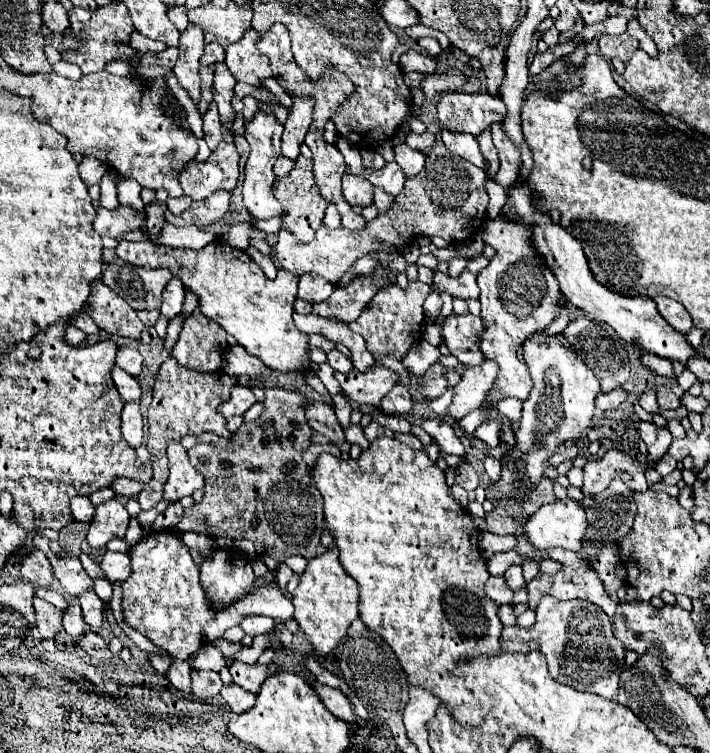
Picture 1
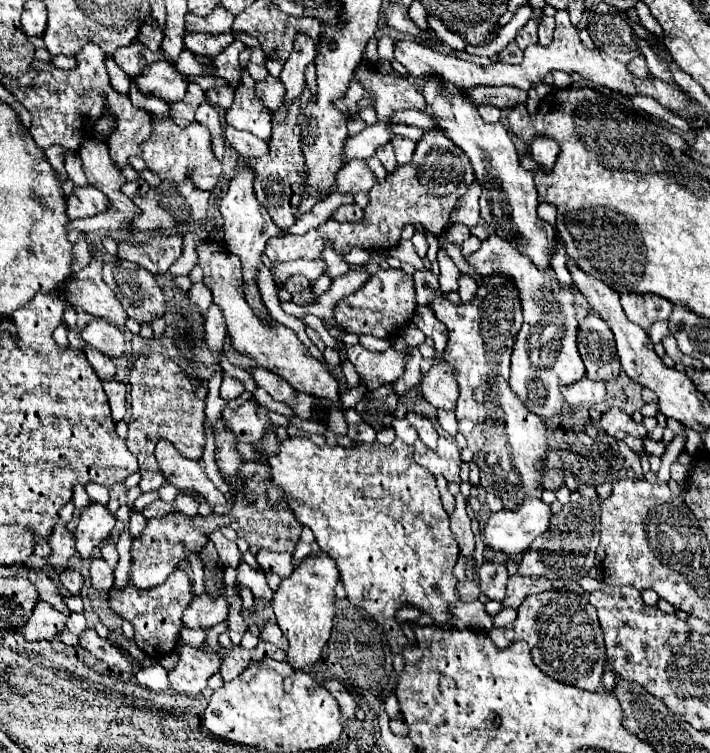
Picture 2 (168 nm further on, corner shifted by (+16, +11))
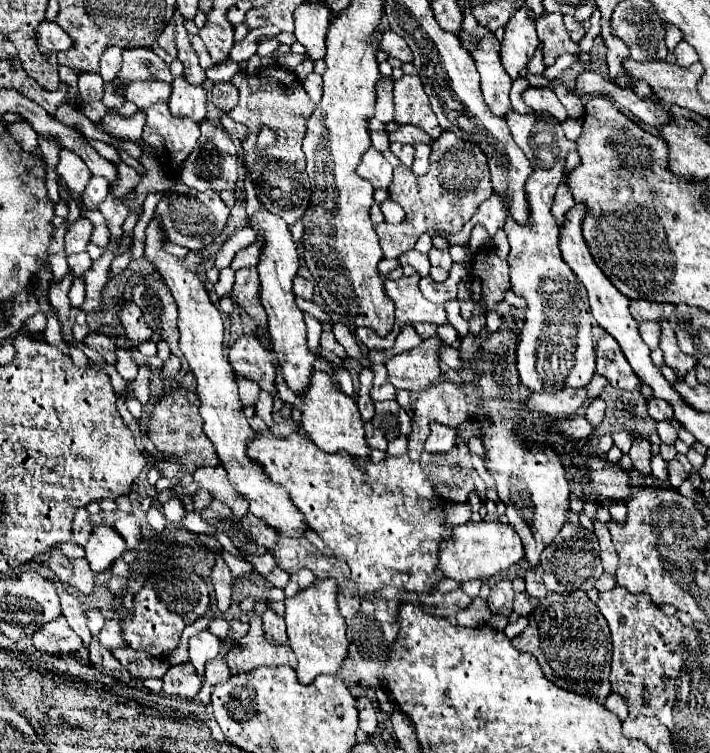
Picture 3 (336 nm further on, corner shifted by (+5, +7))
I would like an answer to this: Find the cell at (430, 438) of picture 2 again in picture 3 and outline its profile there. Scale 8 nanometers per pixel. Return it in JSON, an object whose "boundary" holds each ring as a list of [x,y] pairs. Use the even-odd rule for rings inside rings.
{"boundary":[[[433,424],[429,440],[425,442],[425,450],[427,452],[449,452],[455,444],[455,438],[457,438],[457,428]]]}

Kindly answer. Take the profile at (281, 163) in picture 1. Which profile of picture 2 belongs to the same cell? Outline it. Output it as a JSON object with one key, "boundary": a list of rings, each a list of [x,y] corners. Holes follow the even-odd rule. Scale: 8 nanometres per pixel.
{"boundary":[[[226,124],[226,140],[230,142],[238,152],[240,156],[244,158],[250,158],[250,160],[258,160],[262,158],[264,154],[268,154],[268,144],[264,140],[260,140],[258,136],[250,134],[247,131],[239,131],[232,126]]]}

